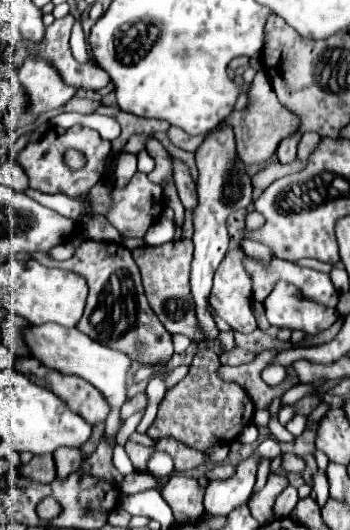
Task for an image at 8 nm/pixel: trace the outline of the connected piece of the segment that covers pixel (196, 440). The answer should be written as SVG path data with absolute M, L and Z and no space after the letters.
M210 349L198 351L190 365L188 377L182 379L172 389L168 389L168 393L164 395L158 407L156 419L146 433L154 439L174 437L198 451L206 451L208 447L220 443L232 443L234 439L238 439L240 431L252 421L254 403L240 385L226 383L218 377L216 373L218 365L220 361L214 351Z

